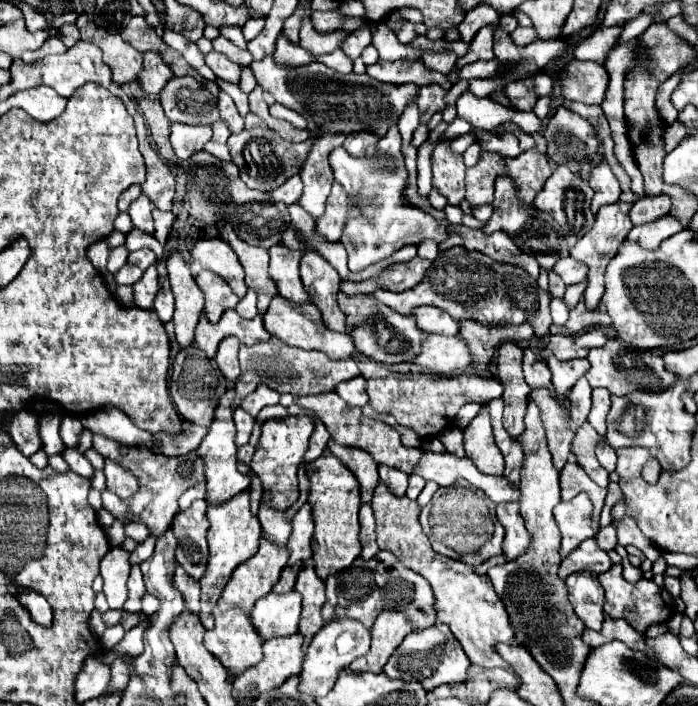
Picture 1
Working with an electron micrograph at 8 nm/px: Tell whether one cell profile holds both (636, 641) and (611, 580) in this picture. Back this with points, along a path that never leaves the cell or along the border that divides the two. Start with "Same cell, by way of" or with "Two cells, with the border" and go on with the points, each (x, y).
Two cells, with the border (605, 615), (609, 615), (611, 618), (623, 619), (624, 621), (627, 621), (633, 628), (635, 628), (637, 632), (644, 633)

